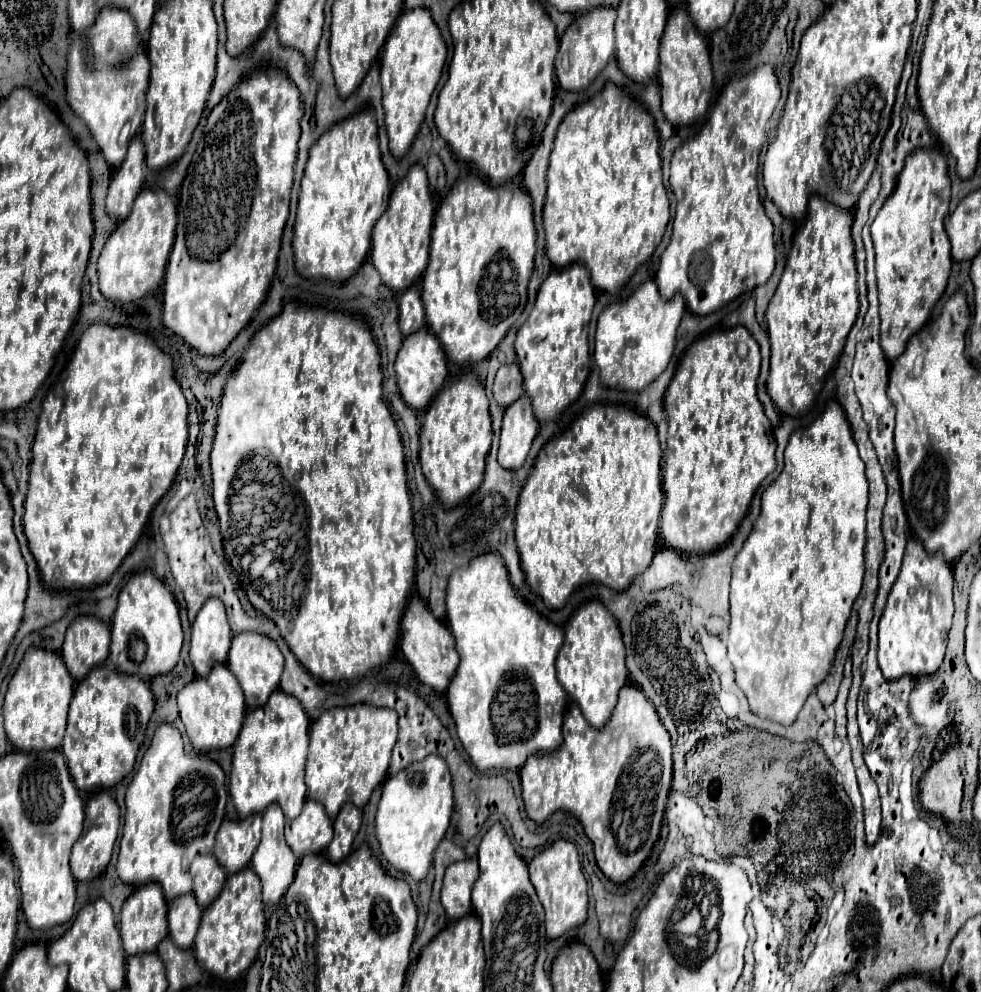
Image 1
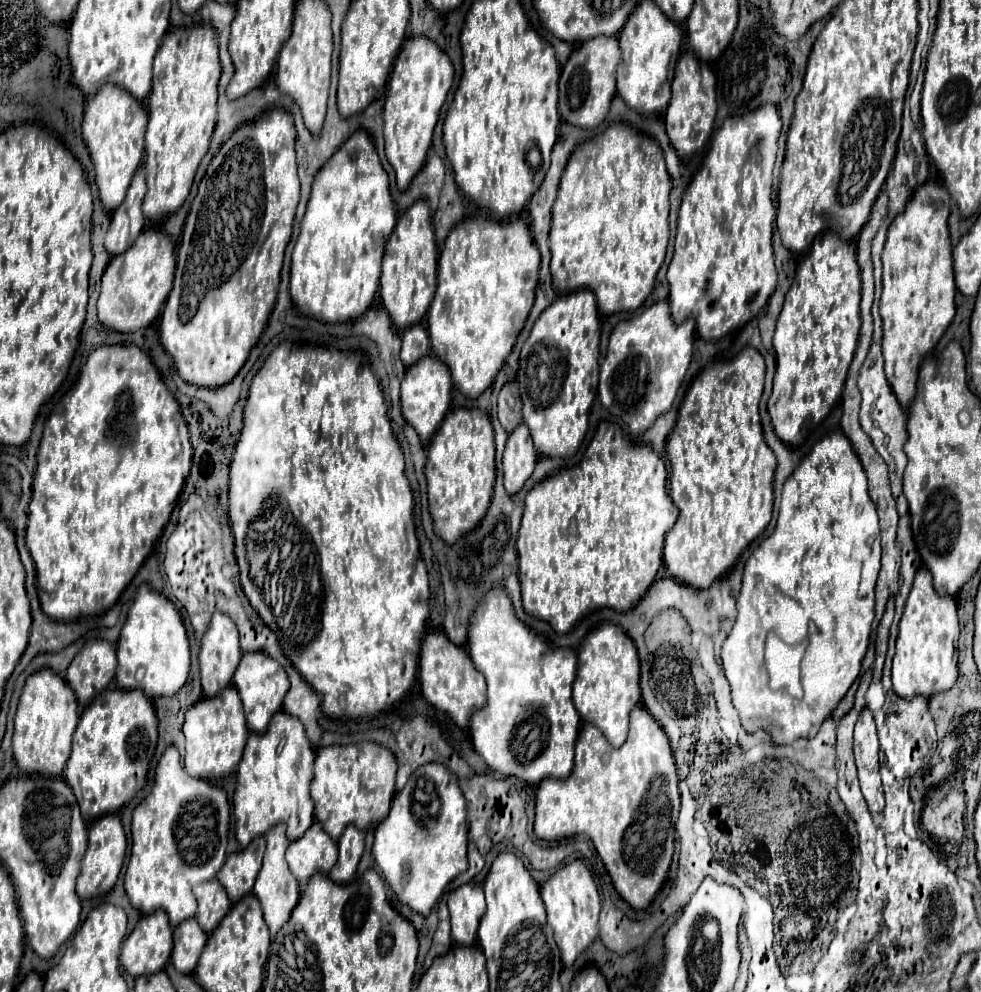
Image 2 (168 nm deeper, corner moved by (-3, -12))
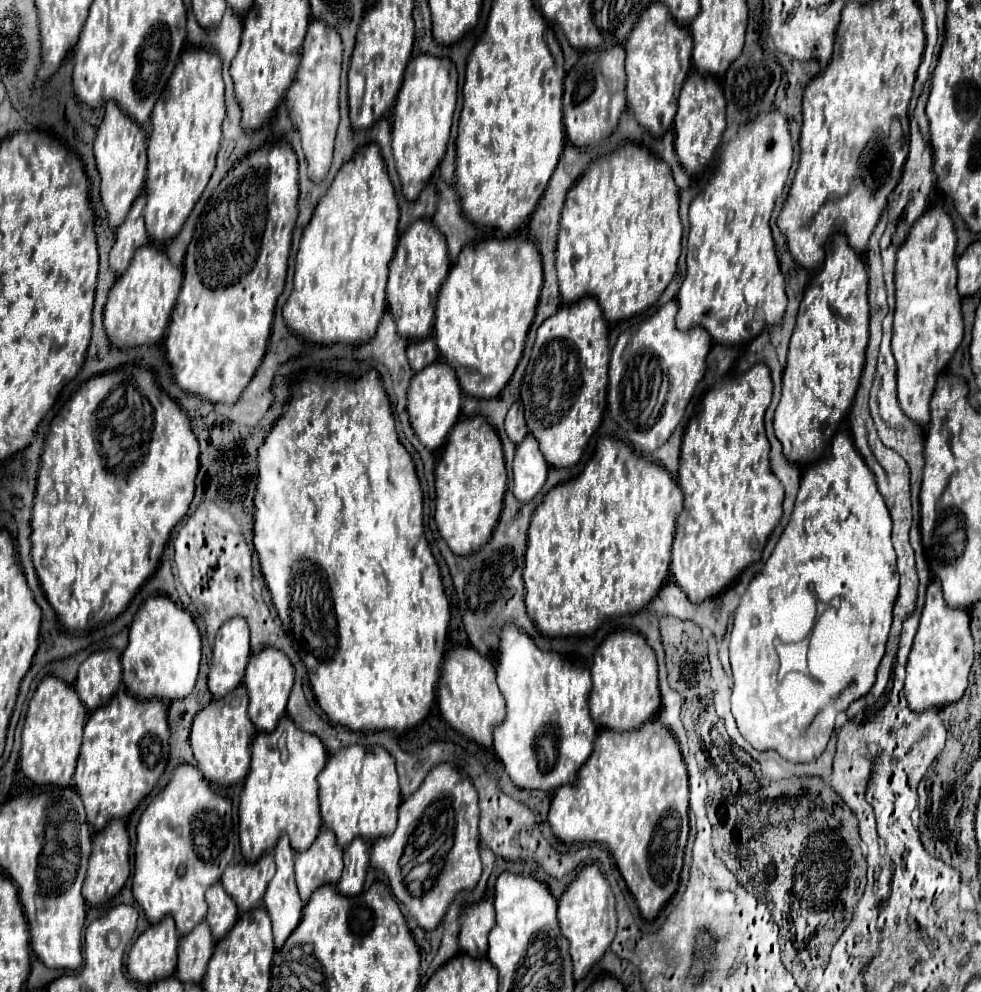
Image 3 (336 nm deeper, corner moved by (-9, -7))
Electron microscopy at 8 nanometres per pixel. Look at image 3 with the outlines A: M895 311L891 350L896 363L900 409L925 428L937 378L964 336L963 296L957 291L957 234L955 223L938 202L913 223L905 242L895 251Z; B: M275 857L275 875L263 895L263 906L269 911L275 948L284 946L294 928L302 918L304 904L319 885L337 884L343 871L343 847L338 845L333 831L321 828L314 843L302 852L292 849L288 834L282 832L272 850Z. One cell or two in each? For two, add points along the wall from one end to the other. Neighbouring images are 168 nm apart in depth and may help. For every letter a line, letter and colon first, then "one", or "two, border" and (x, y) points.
A: one
B: two, border (295, 852), (293, 856), (294, 879), (297, 893), (304, 903)

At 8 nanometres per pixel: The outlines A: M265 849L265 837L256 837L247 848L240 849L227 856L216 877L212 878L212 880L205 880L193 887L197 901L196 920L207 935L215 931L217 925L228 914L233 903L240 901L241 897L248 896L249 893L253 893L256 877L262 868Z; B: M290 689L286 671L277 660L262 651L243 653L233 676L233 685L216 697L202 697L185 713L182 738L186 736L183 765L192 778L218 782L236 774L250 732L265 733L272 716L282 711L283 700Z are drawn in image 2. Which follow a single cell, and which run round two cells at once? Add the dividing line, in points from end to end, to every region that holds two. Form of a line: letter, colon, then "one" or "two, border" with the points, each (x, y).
A: two, border (216, 877), (217, 882), (232, 903)
B: two, border (232, 686), (239, 694), (244, 719), (250, 731)

